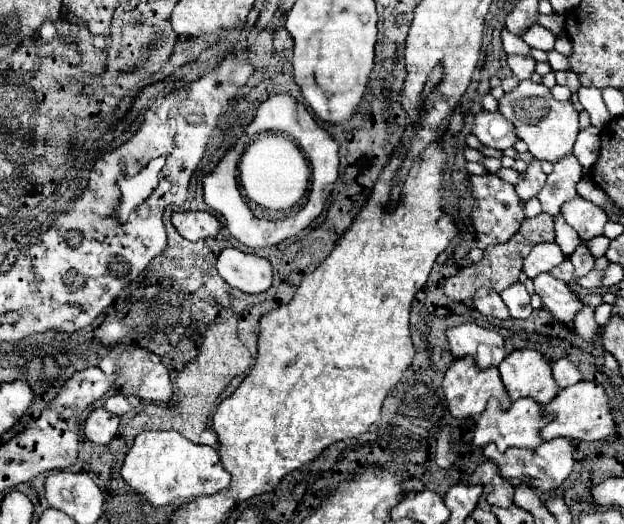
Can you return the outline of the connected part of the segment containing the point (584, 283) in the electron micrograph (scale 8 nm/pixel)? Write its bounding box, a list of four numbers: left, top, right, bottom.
[579,269,603,289]

